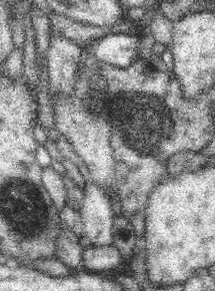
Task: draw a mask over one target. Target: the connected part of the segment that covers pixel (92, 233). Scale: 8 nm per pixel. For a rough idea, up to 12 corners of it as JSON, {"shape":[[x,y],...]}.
{"shape":[[87,182],[80,209],[91,246],[115,247],[109,196]]}

